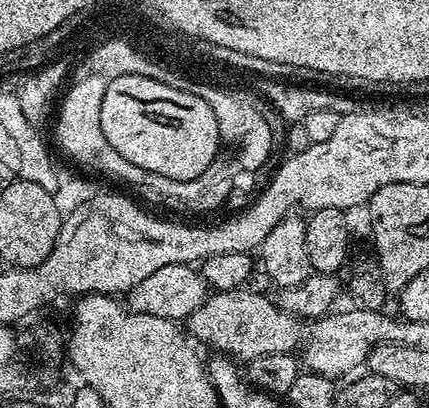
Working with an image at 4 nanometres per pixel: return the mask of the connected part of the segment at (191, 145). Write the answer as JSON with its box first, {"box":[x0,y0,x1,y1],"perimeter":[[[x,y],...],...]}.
{"box":[101,74,222,181],"perimeter":[[[137,74],[118,76],[109,81],[102,99],[101,126],[114,150],[120,152],[126,160],[150,172],[158,172],[158,176],[168,176],[178,181],[190,181],[202,176],[222,149],[220,120],[206,100],[179,86],[158,84],[158,80]]]}

